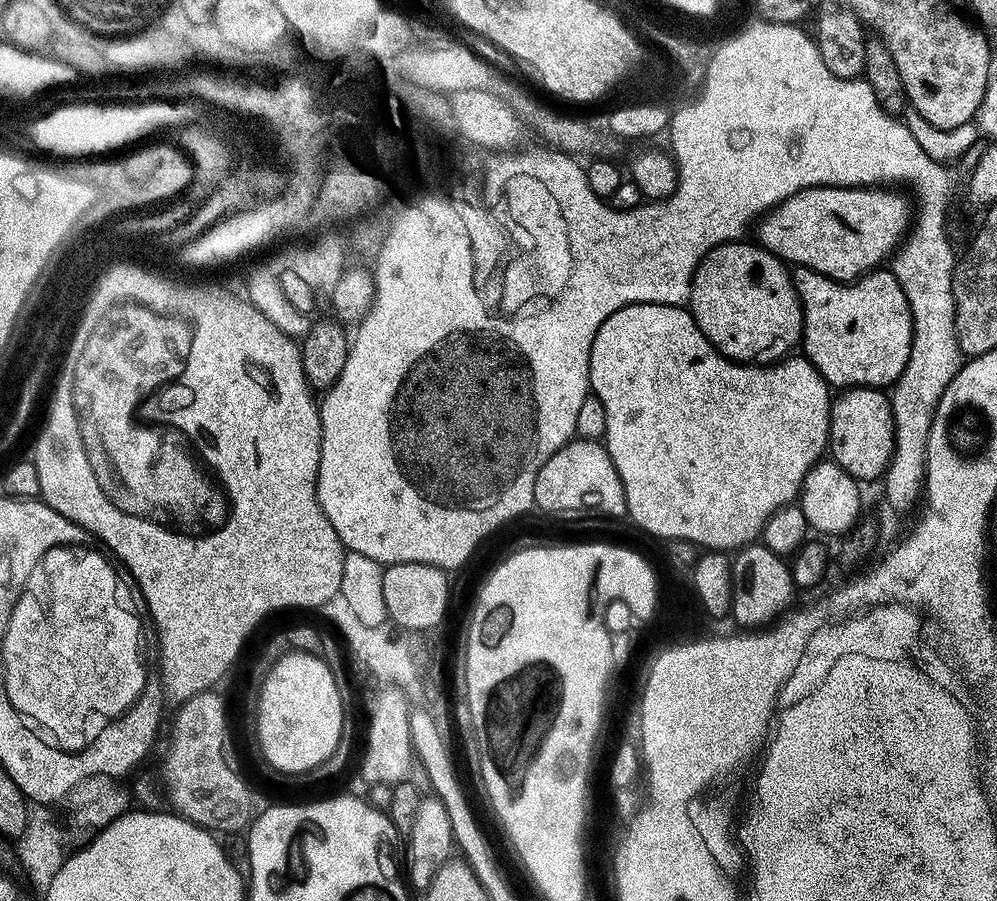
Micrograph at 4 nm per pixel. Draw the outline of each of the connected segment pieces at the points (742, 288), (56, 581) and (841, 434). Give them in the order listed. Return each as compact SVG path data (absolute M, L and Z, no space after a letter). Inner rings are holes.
M729 242L708 249L692 276L686 304L698 330L702 330L705 338L729 360L776 362L787 357L795 344L797 347L801 343L804 312L800 309L800 299L796 296L796 285L792 283L789 265L773 252L761 248L759 243L744 243Z
M57 546L36 563L10 614L8 629L2 638L2 679L6 682L10 702L21 716L43 729L64 751L73 754L89 743L80 727L80 717L84 713L92 710L119 712L125 705L132 707L140 700L140 691L144 688L140 620L130 609L123 608L116 597L116 572L108 565L109 557L103 551L95 552L84 547L88 546Z
M850 388L839 393L832 400L828 448L836 465L857 482L863 480L879 481L887 473L888 463L892 461L892 448L896 445L896 431L892 428L892 406L889 397L879 388Z

